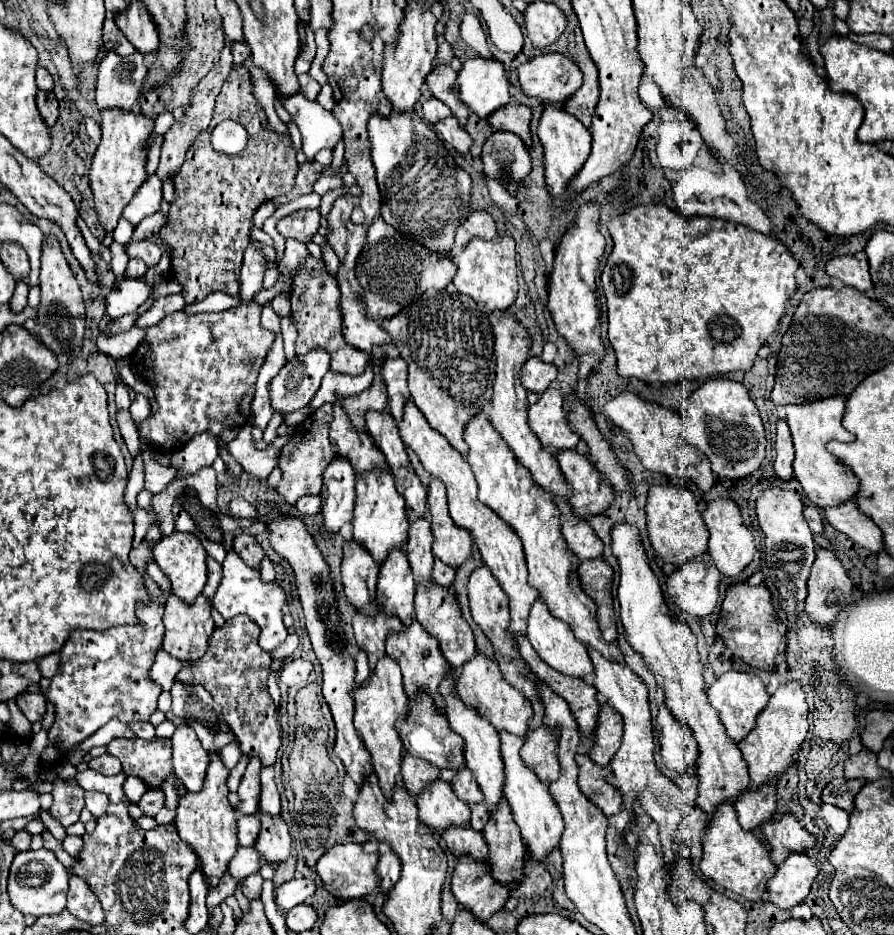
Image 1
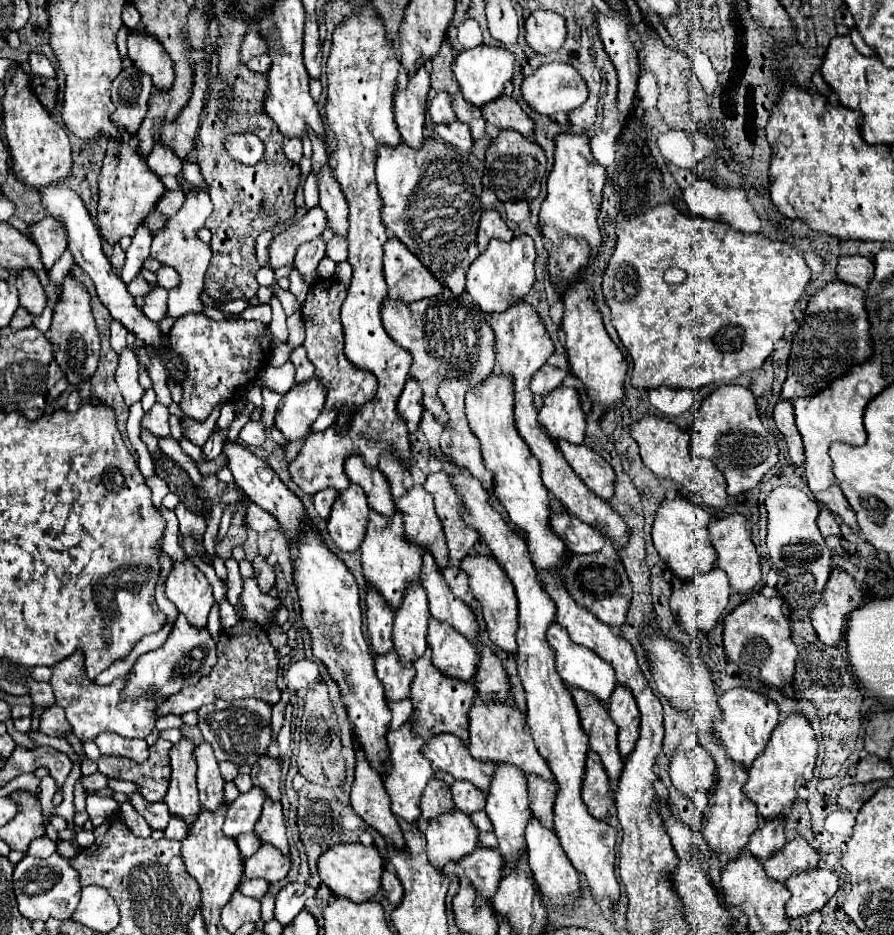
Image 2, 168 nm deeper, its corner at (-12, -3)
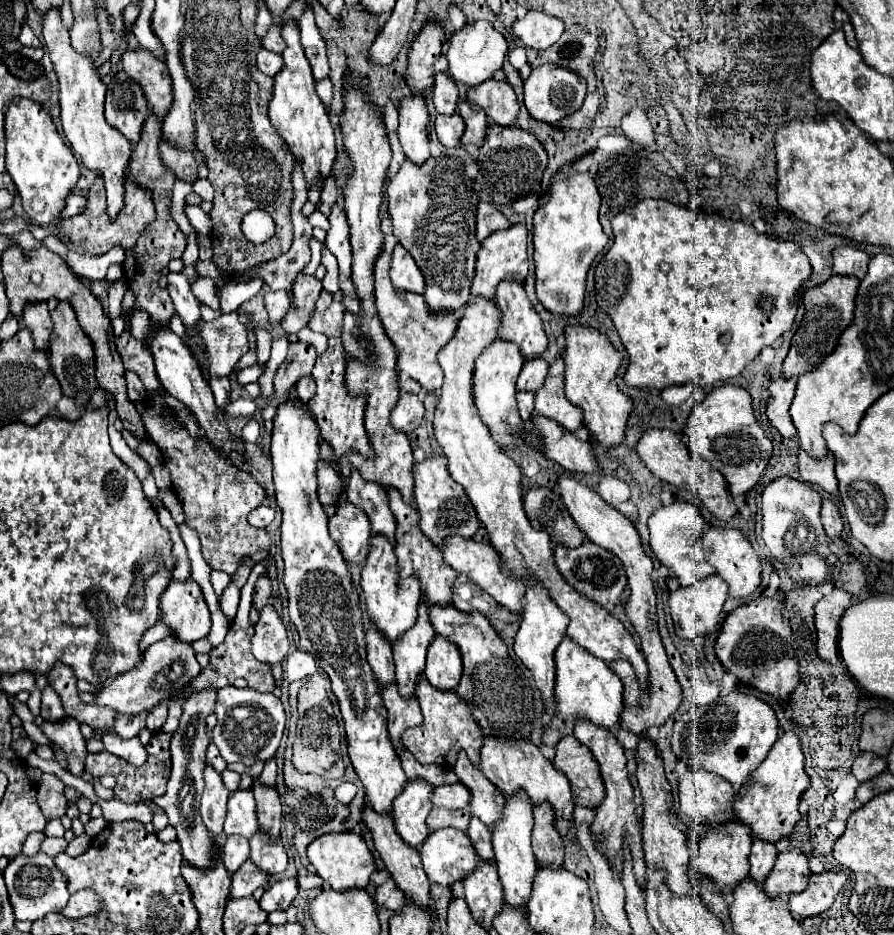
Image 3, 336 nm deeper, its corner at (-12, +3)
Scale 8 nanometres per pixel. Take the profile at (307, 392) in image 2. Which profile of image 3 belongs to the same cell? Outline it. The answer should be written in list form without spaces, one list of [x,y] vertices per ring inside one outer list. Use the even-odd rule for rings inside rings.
[[[286,401],[278,407],[270,459],[274,463],[276,503],[284,513],[280,547],[284,559],[282,583],[288,591],[288,615],[298,629],[302,649],[316,657],[332,681],[332,691],[338,697],[344,717],[348,755],[366,789],[366,805],[380,815],[392,815],[392,801],[406,785],[406,775],[388,735],[386,707],[382,705],[378,683],[366,661],[358,591],[352,587],[348,563],[328,535],[328,515],[316,495],[318,437],[318,425],[314,425],[314,417],[304,403]]]

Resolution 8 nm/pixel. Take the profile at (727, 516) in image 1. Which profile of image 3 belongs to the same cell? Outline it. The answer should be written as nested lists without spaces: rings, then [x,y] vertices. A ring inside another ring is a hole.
[[[712,527],[704,535],[704,553],[706,553],[708,563],[716,569],[716,575],[722,577],[728,583],[730,597],[746,599],[746,597],[750,597],[758,589],[760,573],[762,573],[760,559],[756,555],[756,551],[752,549],[750,541],[744,539],[744,535],[738,529],[718,529],[718,527]]]

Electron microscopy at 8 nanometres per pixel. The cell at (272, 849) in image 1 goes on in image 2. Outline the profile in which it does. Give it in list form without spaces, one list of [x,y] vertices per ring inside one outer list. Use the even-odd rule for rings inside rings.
[[[262,845],[250,859],[244,861],[244,877],[248,877],[248,879],[262,877],[268,883],[278,883],[288,875],[290,867],[292,867],[290,855],[286,855],[286,859],[282,859],[282,855],[278,855],[278,851],[274,851],[274,847]]]

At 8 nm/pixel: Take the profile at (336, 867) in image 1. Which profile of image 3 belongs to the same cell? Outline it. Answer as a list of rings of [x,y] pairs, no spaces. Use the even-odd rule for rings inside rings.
[[[326,833],[314,839],[308,845],[308,859],[316,867],[316,873],[324,879],[326,889],[334,891],[350,891],[350,889],[364,889],[370,881],[370,875],[376,871],[374,857],[366,847],[364,839],[356,833]]]

